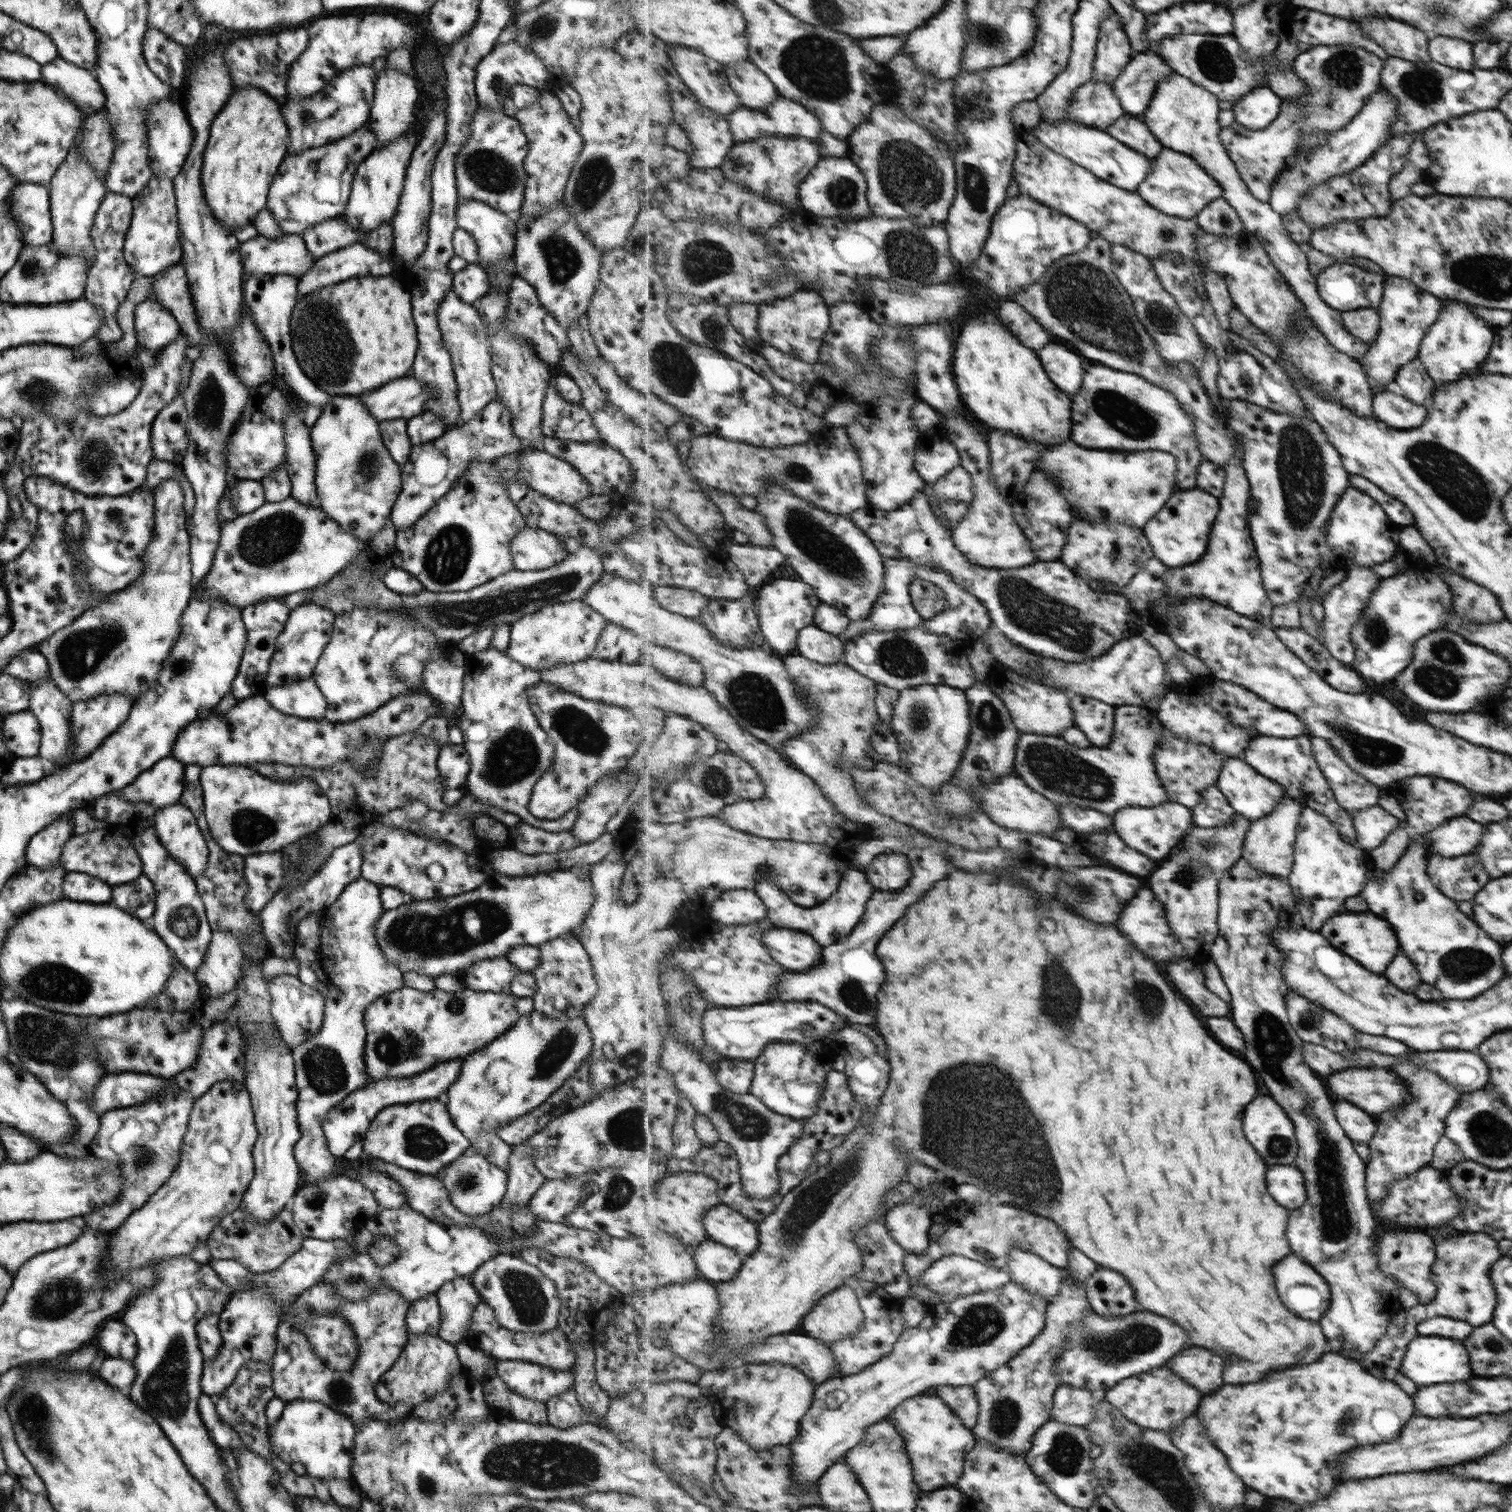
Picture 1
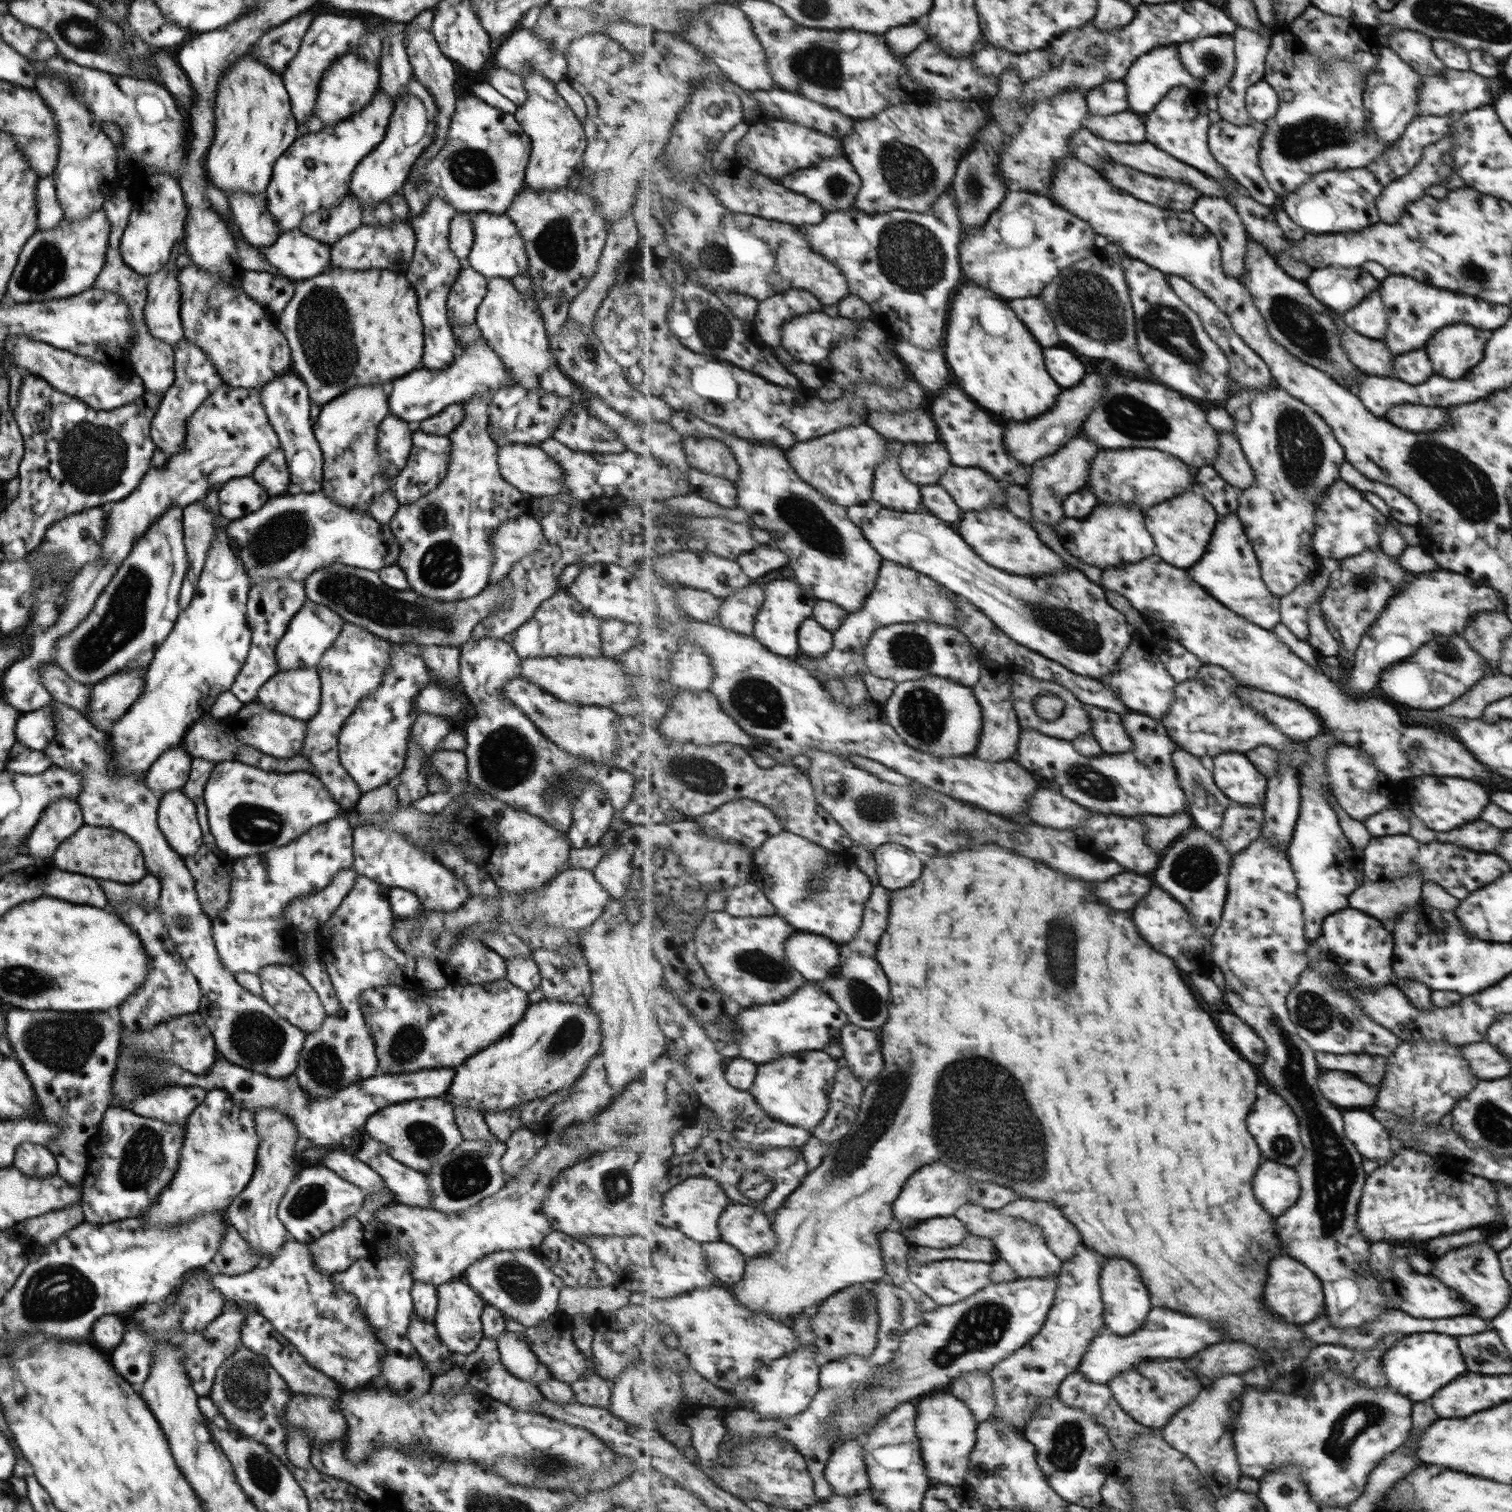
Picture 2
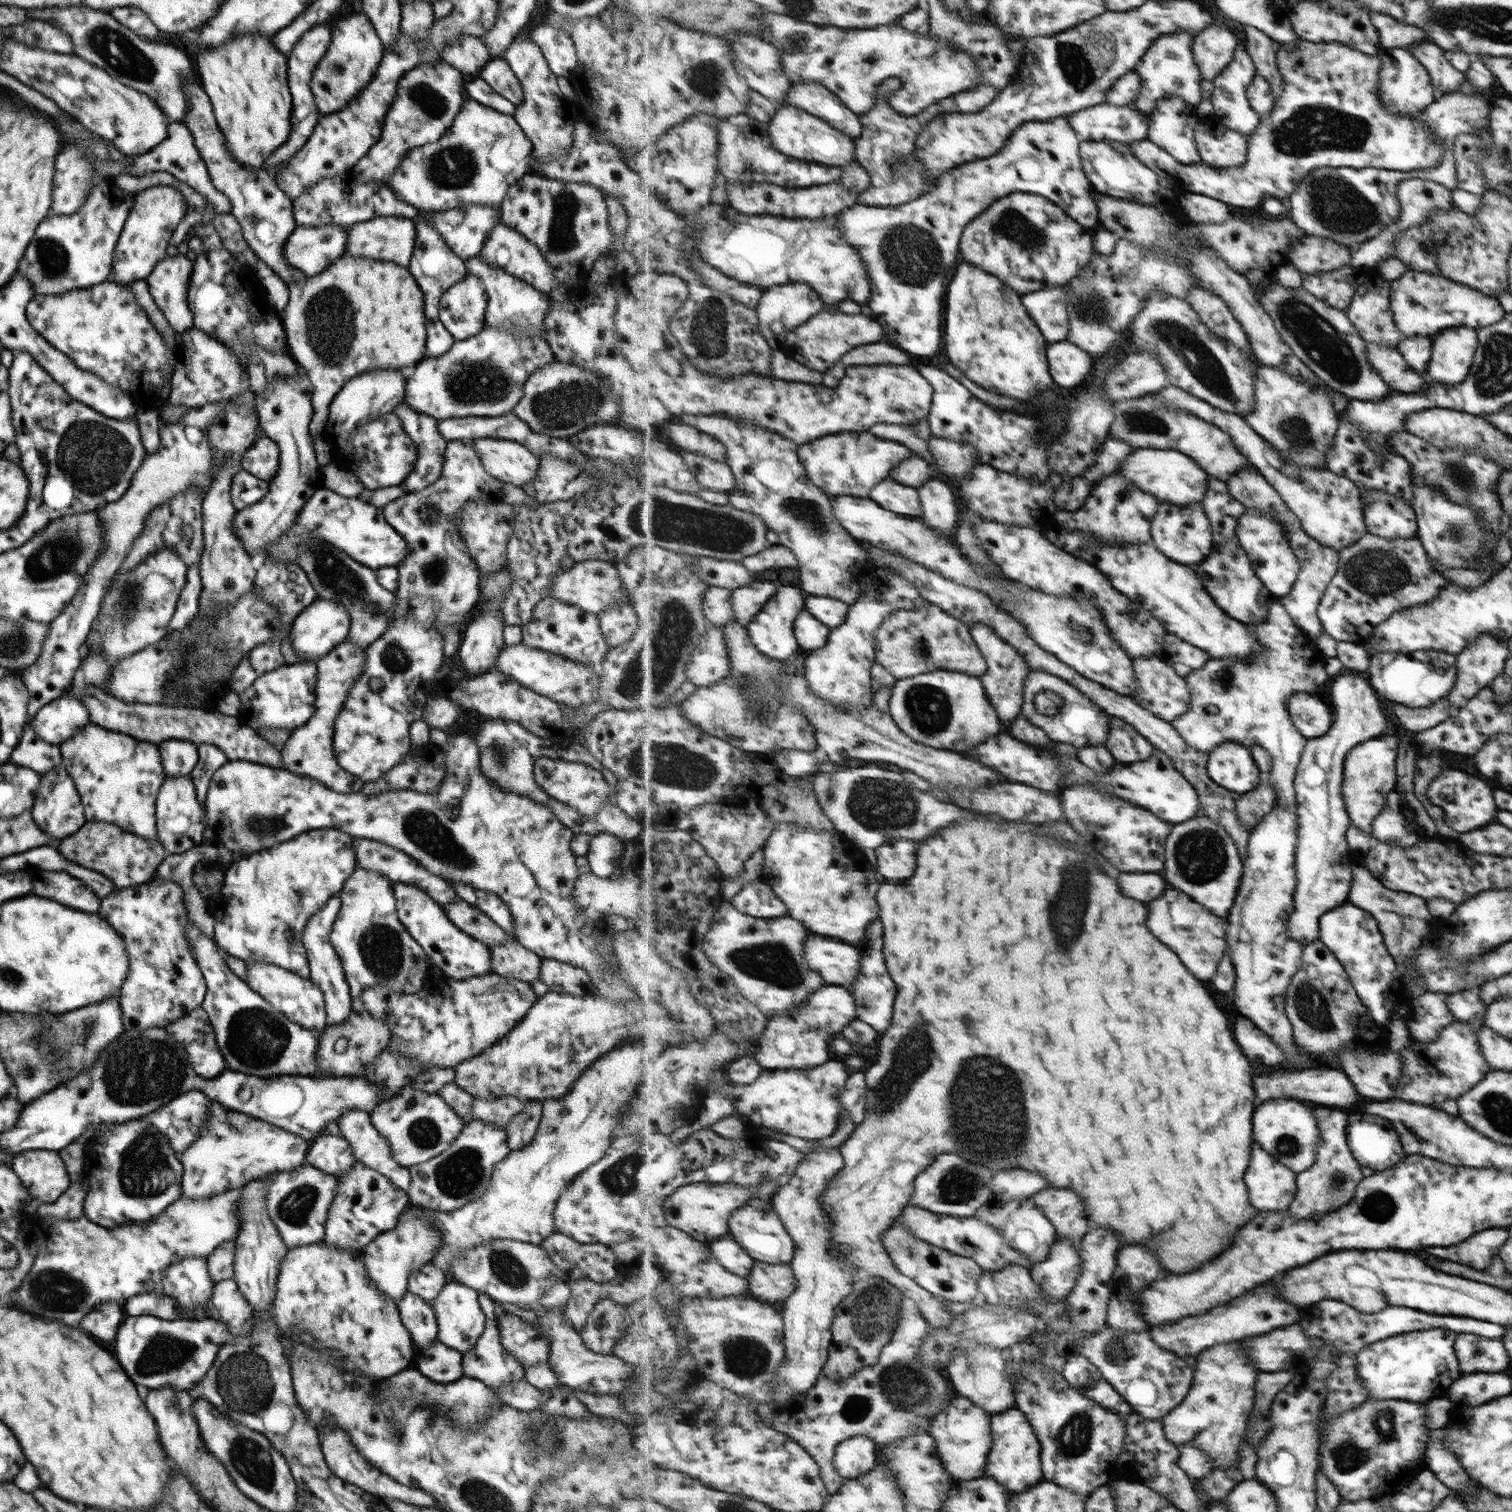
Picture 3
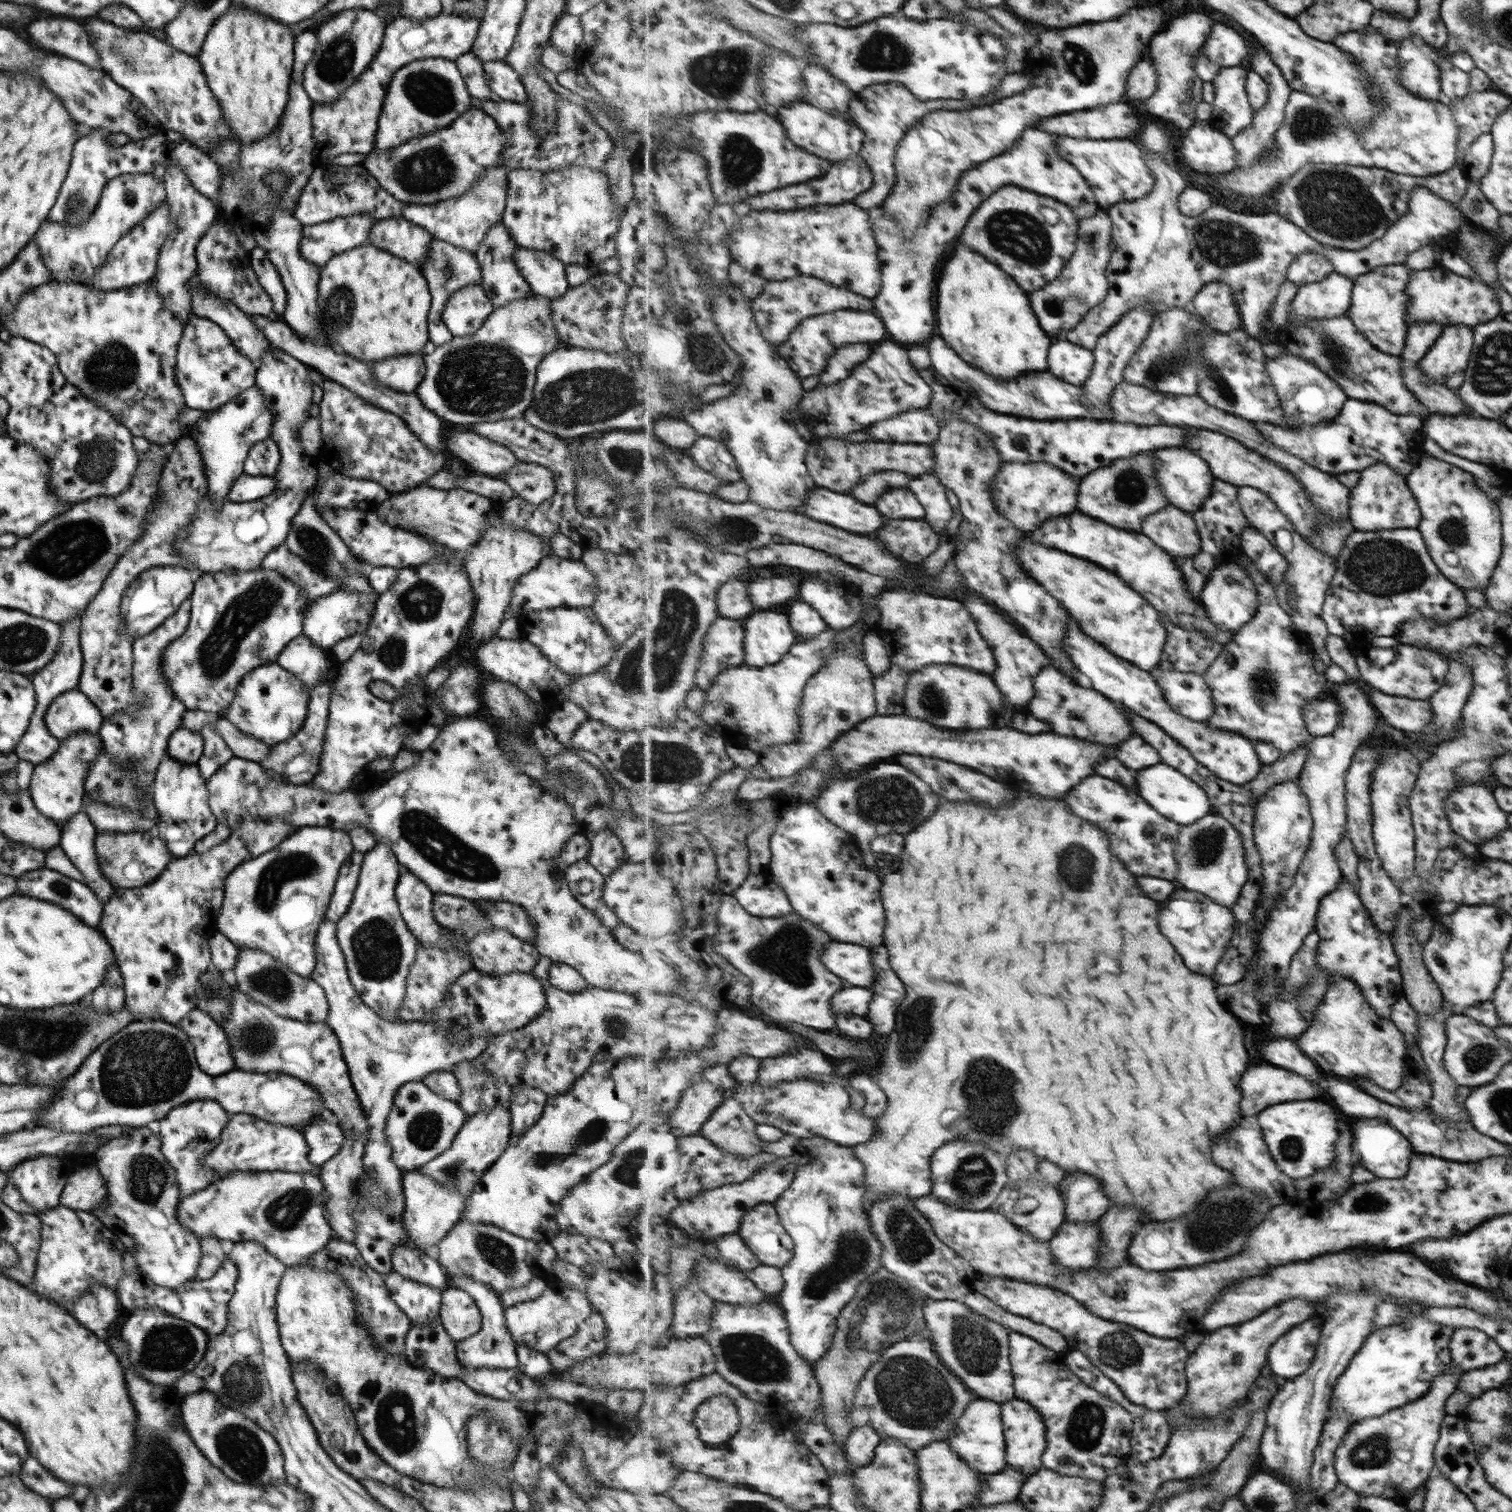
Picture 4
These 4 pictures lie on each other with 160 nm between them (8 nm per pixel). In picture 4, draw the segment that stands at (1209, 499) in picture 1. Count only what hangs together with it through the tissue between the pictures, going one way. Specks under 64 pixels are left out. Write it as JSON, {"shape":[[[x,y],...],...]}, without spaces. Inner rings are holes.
{"shape":[[[1170,504],[1148,516],[1143,523],[1142,533],[1150,536],[1155,544],[1174,557],[1193,558],[1202,551],[1198,522],[1192,513],[1175,505]]]}

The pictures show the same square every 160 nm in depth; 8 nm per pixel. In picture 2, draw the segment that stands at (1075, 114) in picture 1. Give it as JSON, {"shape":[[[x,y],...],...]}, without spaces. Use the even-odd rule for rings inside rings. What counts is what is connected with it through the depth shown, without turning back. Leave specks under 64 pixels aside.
{"shape":[[[1105,81],[1086,94],[1089,114],[1107,116],[1130,110],[1127,85],[1121,81]]]}

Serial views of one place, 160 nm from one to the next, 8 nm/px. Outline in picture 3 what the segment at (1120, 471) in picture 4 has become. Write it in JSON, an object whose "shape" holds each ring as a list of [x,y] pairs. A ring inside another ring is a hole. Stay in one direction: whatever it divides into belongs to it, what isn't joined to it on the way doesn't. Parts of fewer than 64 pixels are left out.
{"shape":[[[1118,471],[1093,487],[1090,498],[1079,511],[1057,510],[1051,517],[1058,526],[1069,531],[1082,531],[1085,535],[1097,534],[1099,540],[1118,544],[1145,544],[1152,542],[1152,523],[1160,504],[1156,496],[1143,492]]]}

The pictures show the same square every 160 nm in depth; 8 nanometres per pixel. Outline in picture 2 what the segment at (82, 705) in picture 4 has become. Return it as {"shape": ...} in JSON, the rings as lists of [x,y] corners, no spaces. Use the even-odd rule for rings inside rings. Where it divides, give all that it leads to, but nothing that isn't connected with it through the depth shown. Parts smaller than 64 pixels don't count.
{"shape":[[[48,705],[32,711],[21,712],[15,721],[16,743],[21,743],[33,751],[43,751],[53,740],[54,732],[52,708]]]}

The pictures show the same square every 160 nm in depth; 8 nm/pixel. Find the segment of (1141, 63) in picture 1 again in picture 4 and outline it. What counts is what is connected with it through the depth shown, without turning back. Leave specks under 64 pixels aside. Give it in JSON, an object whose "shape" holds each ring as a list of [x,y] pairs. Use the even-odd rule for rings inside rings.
{"shape":[[[1185,14],[1183,18],[1171,20],[1164,30],[1154,36],[1150,42],[1149,53],[1154,57],[1154,67],[1159,79],[1157,90],[1150,99],[1144,100],[1146,110],[1155,117],[1173,122],[1182,130],[1194,126],[1199,120],[1196,110],[1203,103],[1203,79],[1196,71],[1194,59],[1207,42],[1213,30],[1211,20],[1191,20],[1193,14]]]}

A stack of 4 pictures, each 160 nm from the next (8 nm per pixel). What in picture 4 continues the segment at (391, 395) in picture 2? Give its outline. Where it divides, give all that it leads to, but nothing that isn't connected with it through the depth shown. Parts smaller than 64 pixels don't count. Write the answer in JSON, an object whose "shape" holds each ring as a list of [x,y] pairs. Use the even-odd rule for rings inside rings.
{"shape":[[[535,294],[512,300],[505,306],[493,308],[473,334],[452,336],[449,342],[435,347],[431,354],[423,354],[425,375],[414,390],[421,405],[443,418],[446,424],[456,426],[521,418],[522,412],[533,402],[532,388],[537,365],[546,354],[562,347],[550,318],[548,302],[549,298]]]}

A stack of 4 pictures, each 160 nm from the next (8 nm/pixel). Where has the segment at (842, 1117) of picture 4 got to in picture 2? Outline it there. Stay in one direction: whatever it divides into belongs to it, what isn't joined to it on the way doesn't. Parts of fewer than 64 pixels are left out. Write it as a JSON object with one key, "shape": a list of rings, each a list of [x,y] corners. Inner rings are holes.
{"shape":[[[803,1051],[758,1065],[758,1075],[748,1092],[773,1120],[814,1132],[831,1108],[830,1093],[839,1070],[837,1059],[823,1051]]]}

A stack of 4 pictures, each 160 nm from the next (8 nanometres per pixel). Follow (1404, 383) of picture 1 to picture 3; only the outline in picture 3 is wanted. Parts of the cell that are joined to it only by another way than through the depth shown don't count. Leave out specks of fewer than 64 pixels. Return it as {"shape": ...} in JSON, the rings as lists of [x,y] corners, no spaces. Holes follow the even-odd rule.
{"shape":[[[1421,335],[1401,338],[1395,347],[1409,369],[1421,374],[1427,371],[1433,351],[1431,336]]]}

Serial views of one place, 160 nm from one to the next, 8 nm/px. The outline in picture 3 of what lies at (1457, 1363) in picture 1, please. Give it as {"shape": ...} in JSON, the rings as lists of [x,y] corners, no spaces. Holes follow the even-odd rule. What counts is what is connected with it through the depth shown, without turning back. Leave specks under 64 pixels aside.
{"shape":[[[1441,1328],[1397,1334],[1364,1346],[1356,1353],[1353,1370],[1373,1400],[1426,1402],[1445,1394],[1447,1386],[1459,1376],[1453,1340],[1455,1334]]]}

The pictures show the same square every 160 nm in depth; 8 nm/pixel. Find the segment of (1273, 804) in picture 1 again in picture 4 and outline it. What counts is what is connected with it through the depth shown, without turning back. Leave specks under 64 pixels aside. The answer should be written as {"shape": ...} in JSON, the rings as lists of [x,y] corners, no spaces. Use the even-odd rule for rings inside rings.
{"shape":[[[1073,618],[1069,622],[1069,632],[1065,638],[1065,651],[1077,669],[1091,680],[1093,689],[1102,692],[1115,703],[1125,705],[1138,715],[1148,718],[1152,723],[1158,724],[1181,746],[1185,746],[1203,766],[1215,772],[1215,776],[1227,782],[1245,786],[1259,776],[1263,764],[1253,740],[1234,732],[1227,732],[1226,729],[1211,728],[1205,721],[1191,720],[1174,712],[1173,707],[1167,702],[1163,689],[1159,687],[1151,672],[1107,650],[1103,644],[1087,636],[1077,624],[1077,620]]]}

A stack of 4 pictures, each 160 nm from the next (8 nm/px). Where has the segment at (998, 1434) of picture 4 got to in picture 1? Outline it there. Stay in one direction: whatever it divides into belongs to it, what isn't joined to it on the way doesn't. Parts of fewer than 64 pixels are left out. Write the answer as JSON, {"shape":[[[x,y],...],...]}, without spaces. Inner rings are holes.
{"shape":[[[935,1394],[915,1396],[901,1403],[887,1419],[906,1440],[906,1449],[914,1468],[915,1482],[925,1492],[941,1487],[955,1486],[964,1471],[967,1453],[976,1448],[977,1440],[972,1429],[953,1412],[942,1397]]]}

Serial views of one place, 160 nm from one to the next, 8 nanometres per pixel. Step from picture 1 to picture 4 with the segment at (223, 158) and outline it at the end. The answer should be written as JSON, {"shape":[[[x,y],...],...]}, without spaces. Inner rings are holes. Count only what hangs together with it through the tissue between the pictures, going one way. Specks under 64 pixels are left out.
{"shape":[[[229,4],[223,16],[215,21],[204,36],[197,60],[208,89],[217,99],[225,125],[231,129],[240,145],[255,143],[271,135],[277,127],[288,101],[293,41],[294,35],[291,34],[289,25],[281,24],[270,16],[259,14],[256,10],[245,9],[238,4]]]}

